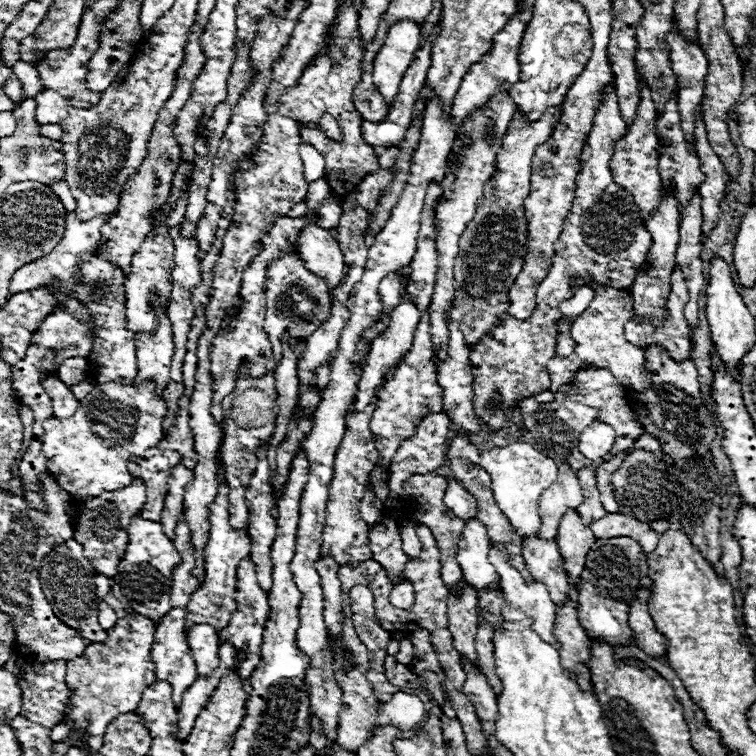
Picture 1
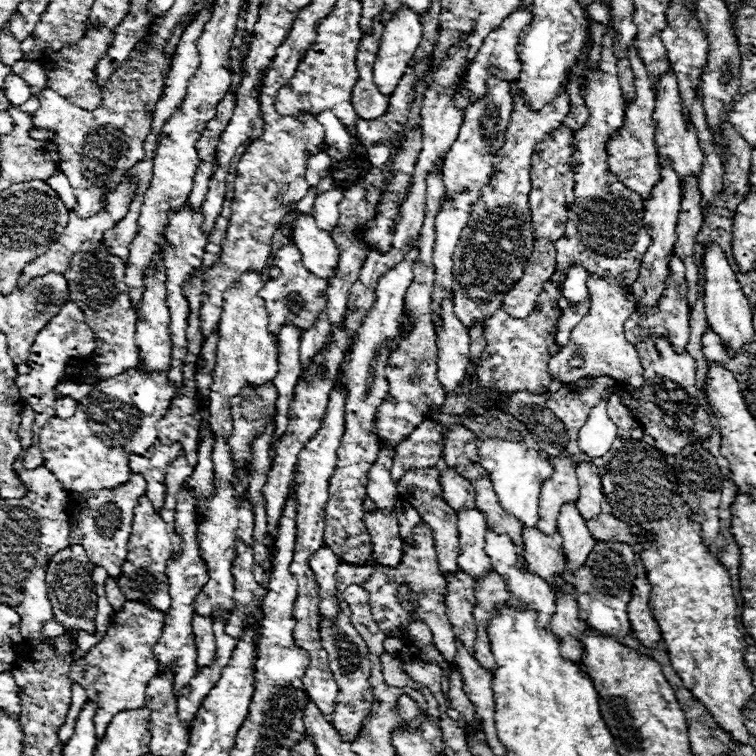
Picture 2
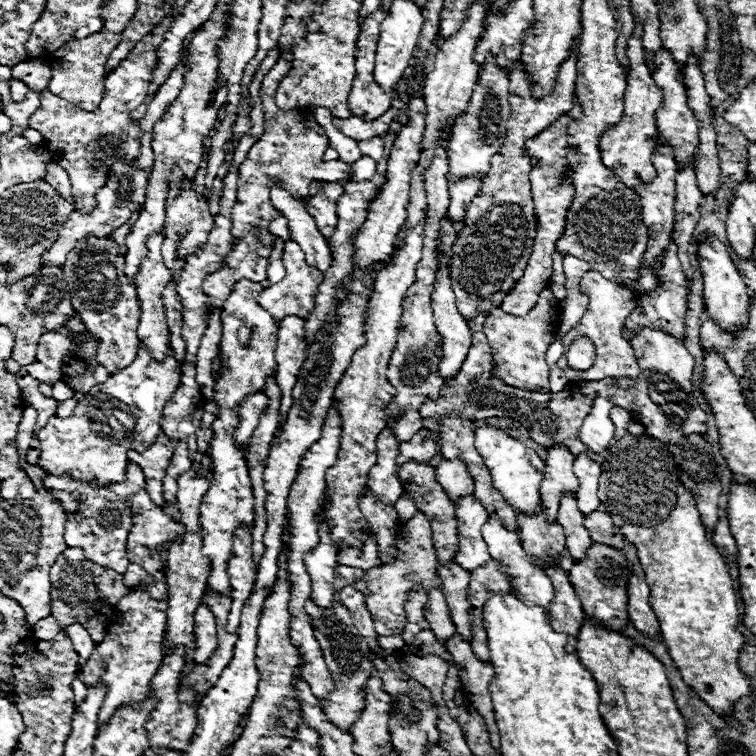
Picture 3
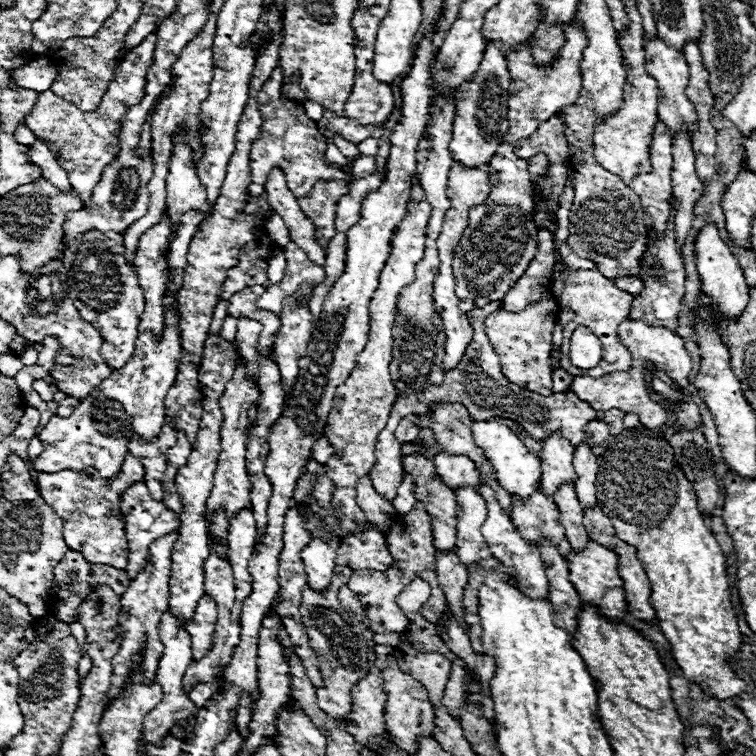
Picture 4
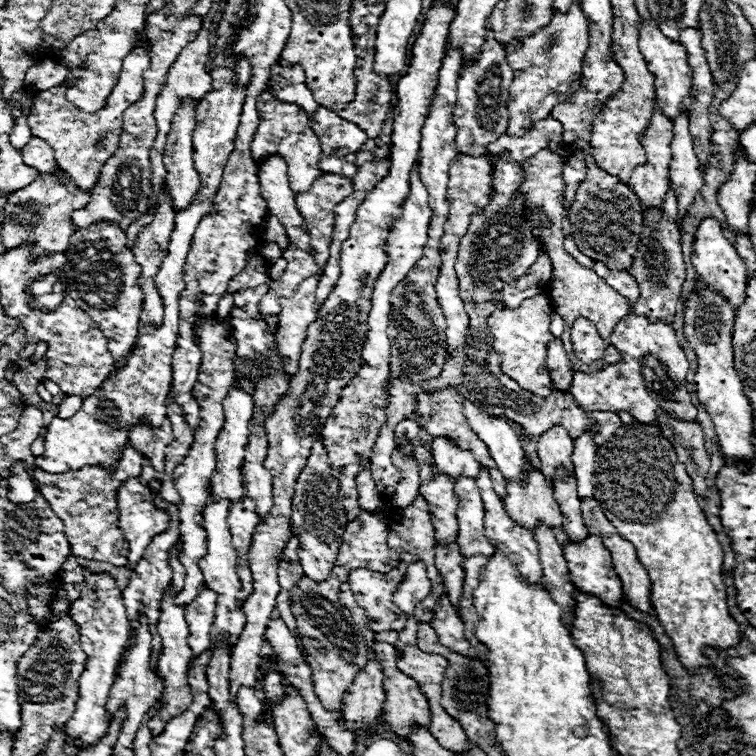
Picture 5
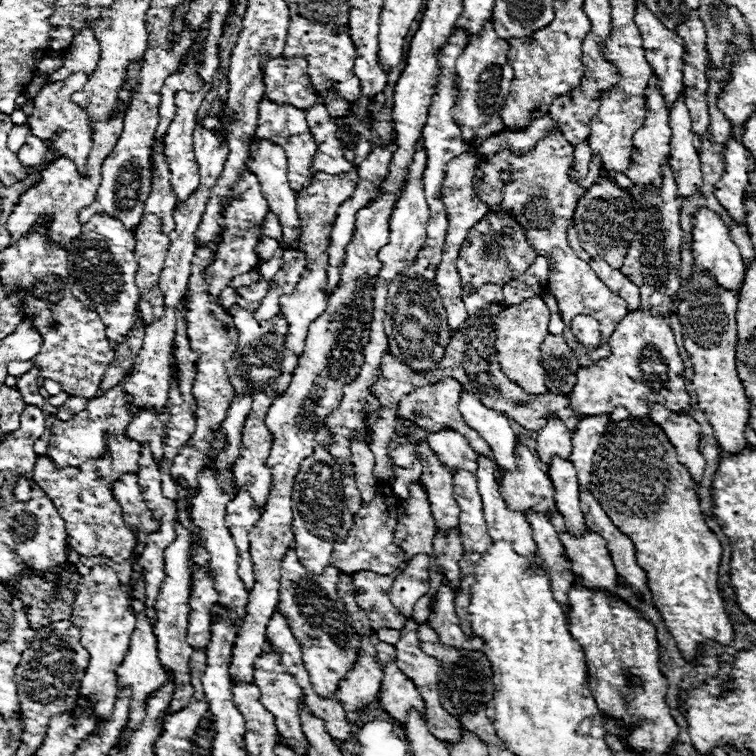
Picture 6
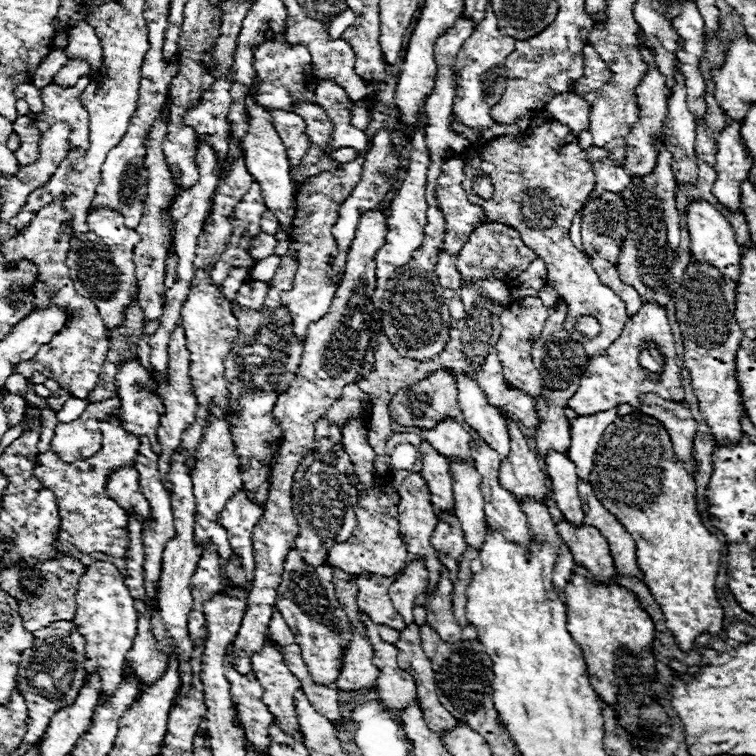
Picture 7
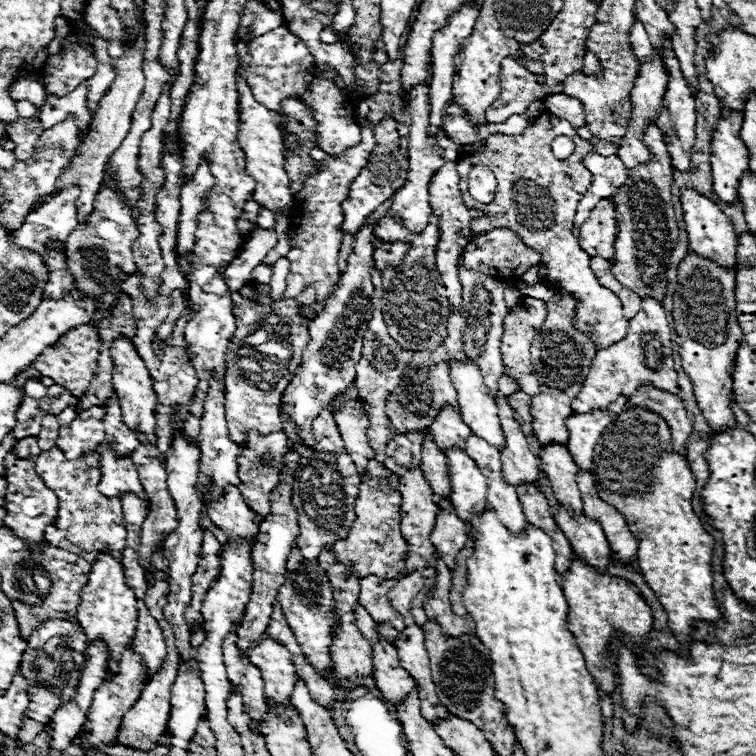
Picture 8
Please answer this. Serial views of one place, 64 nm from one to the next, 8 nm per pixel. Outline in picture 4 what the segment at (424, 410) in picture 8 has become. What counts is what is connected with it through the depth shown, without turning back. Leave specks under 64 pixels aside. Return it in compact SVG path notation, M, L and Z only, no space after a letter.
M434 402L434 404L430 404L430 408L428 408L428 414L426 414L426 422L428 422L428 428L434 432L434 436L436 436L436 442L442 446L442 448L446 448L448 452L452 452L452 454L466 454L466 456L470 456L474 462L476 462L476 466L478 466L478 470L480 470L480 478L484 480L484 482L488 482L492 488L494 488L494 492L496 492L496 500L502 504L502 510L506 512L506 514L510 514L510 494L504 490L504 488L500 488L500 484L498 484L498 480L496 480L496 472L492 470L492 464L488 462L488 458L484 456L484 450L480 448L480 446L476 446L476 442L474 442L474 436L472 436L472 430L470 430L470 416L468 416L468 410L460 404L460 402Z

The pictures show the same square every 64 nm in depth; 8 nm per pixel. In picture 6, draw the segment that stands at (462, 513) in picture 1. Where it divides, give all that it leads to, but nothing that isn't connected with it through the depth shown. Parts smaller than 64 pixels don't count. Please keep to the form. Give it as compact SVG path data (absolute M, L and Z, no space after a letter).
M444 428L440 432L430 432L426 436L430 448L436 452L436 456L440 458L442 464L446 464L452 470L458 468L466 468L470 472L476 472L478 468L478 460L476 460L476 452L470 448L466 436L462 436L456 430Z

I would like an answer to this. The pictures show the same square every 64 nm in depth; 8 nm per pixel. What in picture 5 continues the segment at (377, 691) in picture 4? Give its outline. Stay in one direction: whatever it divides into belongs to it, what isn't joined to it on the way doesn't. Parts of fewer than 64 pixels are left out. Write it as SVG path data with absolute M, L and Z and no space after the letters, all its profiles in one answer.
M366 662L366 668L354 676L352 684L342 696L342 712L348 730L364 732L376 724L386 698L382 680L384 674L378 662Z

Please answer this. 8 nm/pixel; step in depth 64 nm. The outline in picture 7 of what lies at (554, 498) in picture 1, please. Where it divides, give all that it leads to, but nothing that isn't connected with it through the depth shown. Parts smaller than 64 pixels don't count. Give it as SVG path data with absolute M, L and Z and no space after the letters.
M558 300L556 306L548 308L548 314L550 314L548 324L544 326L540 340L536 340L536 344L532 346L532 360L536 368L540 368L542 384L544 384L544 392L536 396L536 414L540 416L540 424L536 426L536 444L542 458L546 456L548 450L566 454L570 448L570 426L568 426L568 418L564 416L564 408L568 406L568 400L574 396L576 388L580 386L582 372L576 370L584 370L584 366L590 360L588 354L584 352L584 346L580 342L578 344L572 342L570 332L566 332L564 328L566 314L568 314L568 306L564 304L564 300Z

